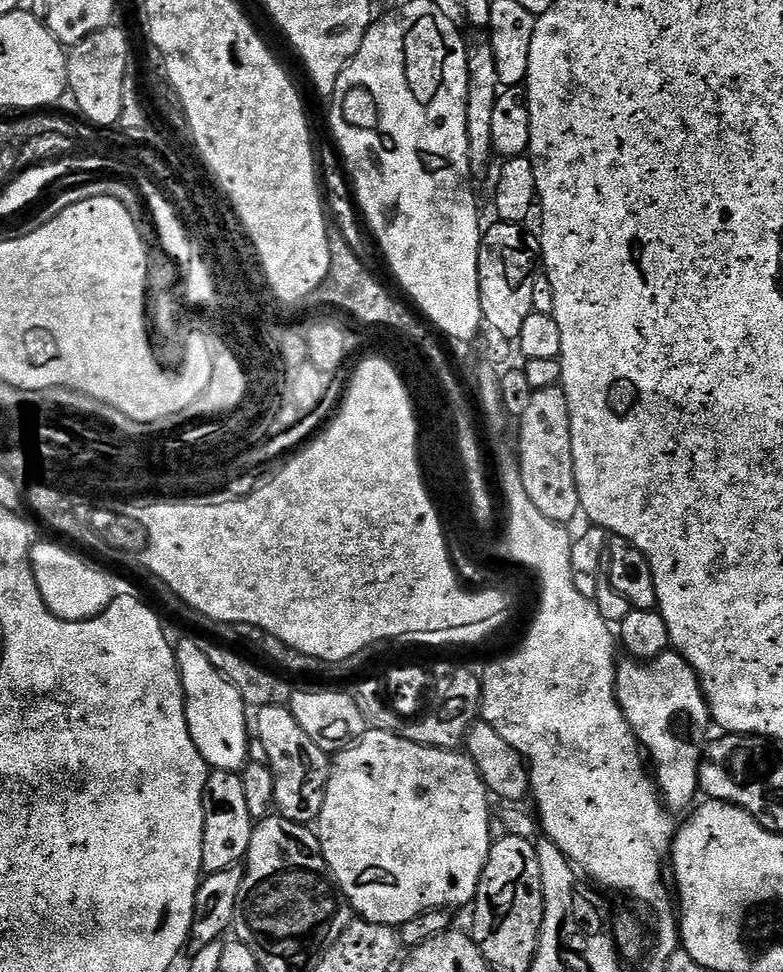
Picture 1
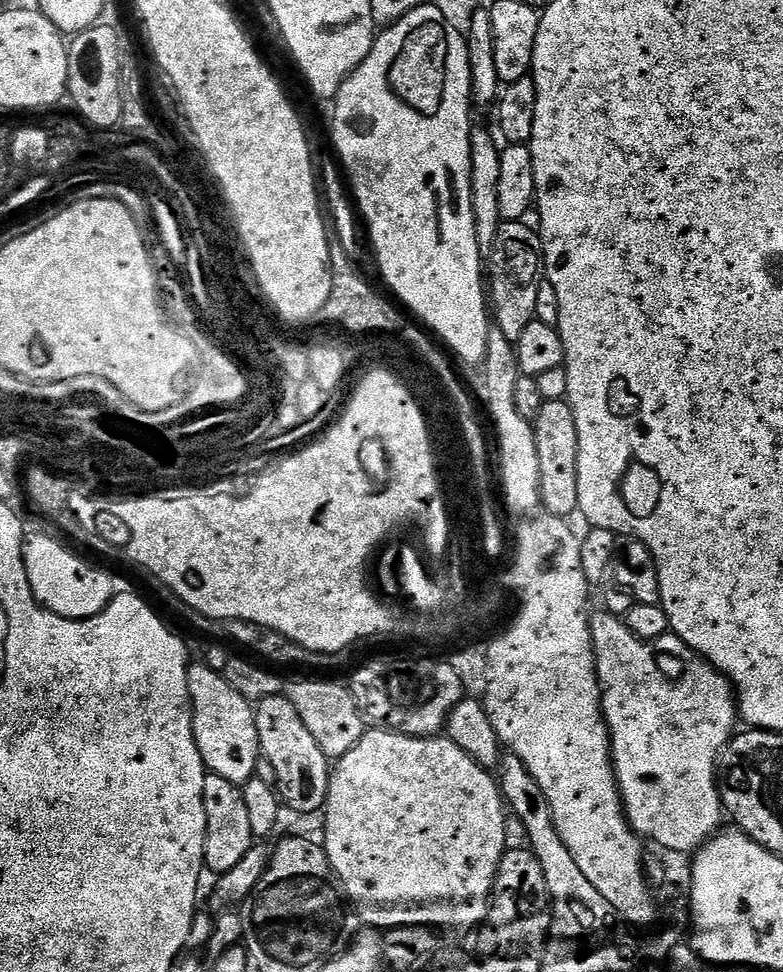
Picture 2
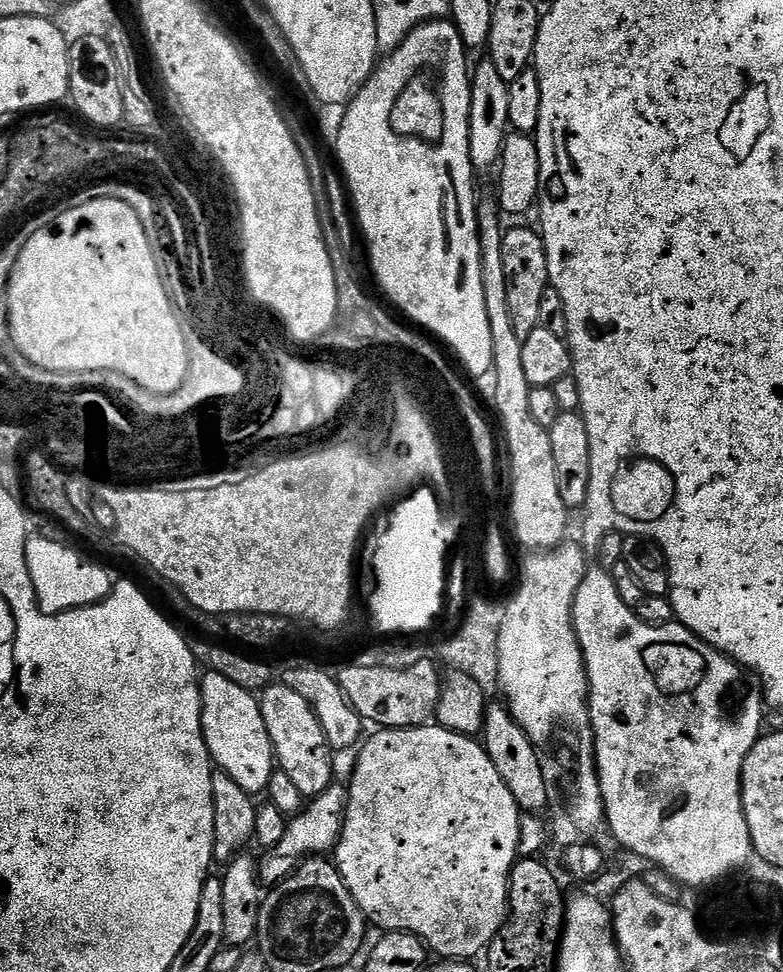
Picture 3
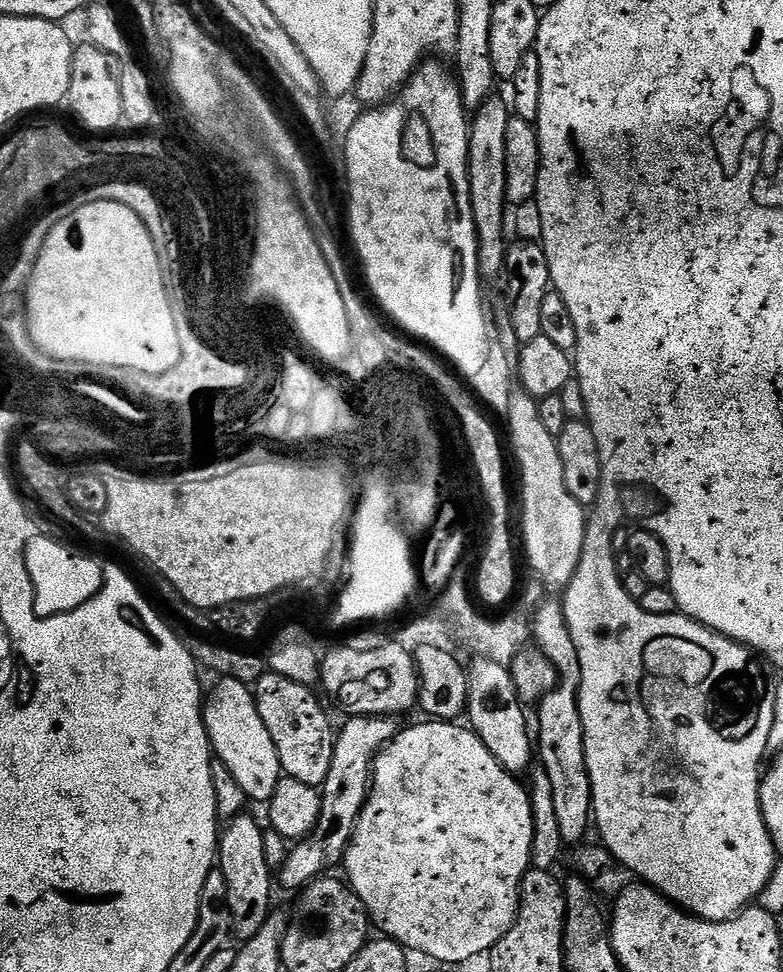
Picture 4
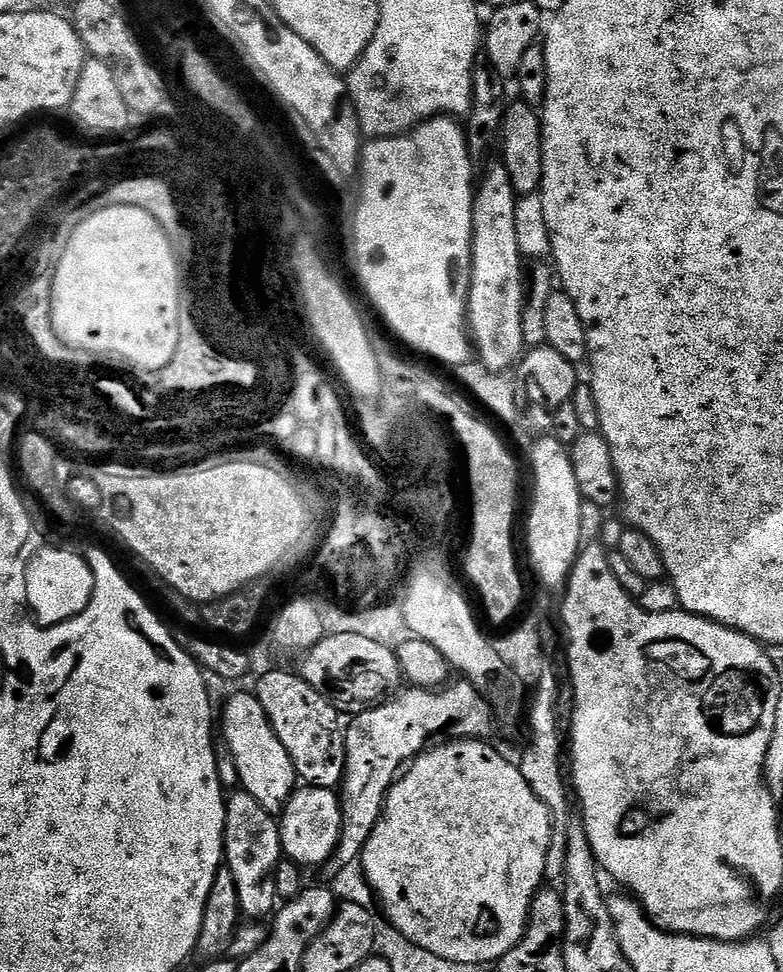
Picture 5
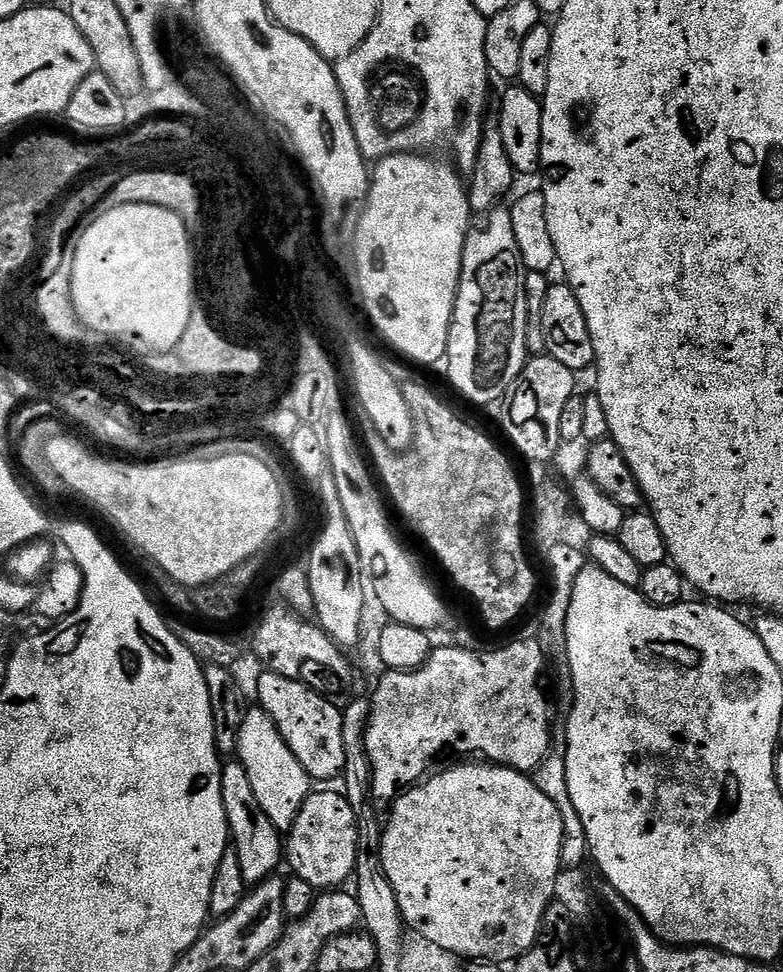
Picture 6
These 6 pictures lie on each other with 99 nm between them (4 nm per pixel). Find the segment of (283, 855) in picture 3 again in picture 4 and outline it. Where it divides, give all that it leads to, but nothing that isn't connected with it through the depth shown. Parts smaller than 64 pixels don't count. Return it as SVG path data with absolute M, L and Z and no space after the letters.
M353 716L345 719L345 724L339 725L336 732L336 745L334 746L334 762L330 766L330 774L322 785L321 816L316 828L309 833L307 839L293 843L288 849L288 857L285 864L278 871L278 884L293 894L299 893L308 887L314 880L321 879L331 868L341 867L346 850L352 841L352 835L356 829L358 818L362 814L364 804L368 800L368 790L372 787L372 763L376 760L377 754L382 751L388 741L395 738L398 731L398 724L390 716Z

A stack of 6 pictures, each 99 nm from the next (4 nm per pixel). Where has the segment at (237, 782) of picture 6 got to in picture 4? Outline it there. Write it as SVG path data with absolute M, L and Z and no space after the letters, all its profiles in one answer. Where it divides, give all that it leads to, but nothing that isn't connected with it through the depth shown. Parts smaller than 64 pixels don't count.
M241 814L229 821L218 842L218 866L226 877L227 908L231 914L233 937L240 942L247 942L258 934L268 920L272 911L272 884L274 888L274 874L264 851L265 829L248 815Z

